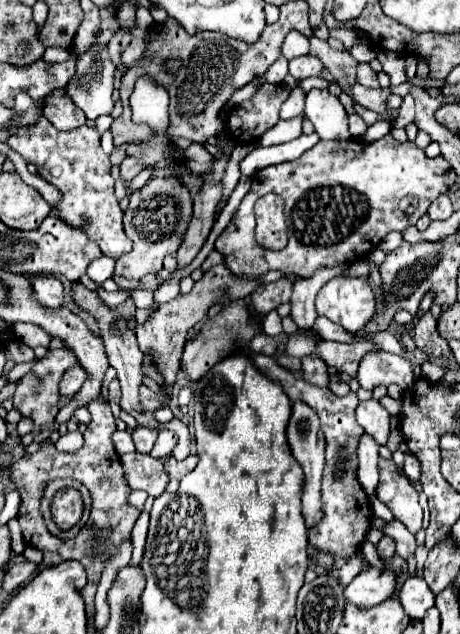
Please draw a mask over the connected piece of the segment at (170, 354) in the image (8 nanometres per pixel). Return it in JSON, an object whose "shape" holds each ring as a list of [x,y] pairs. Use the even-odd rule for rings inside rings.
{"shape":[[[218,264],[218,266],[212,266],[208,272],[204,272],[204,276],[198,282],[194,282],[192,292],[180,294],[178,298],[170,300],[160,310],[156,310],[146,324],[136,326],[134,332],[136,332],[136,338],[138,338],[138,346],[140,346],[140,350],[144,354],[152,354],[152,360],[154,360],[154,366],[156,366],[158,374],[164,378],[162,388],[168,390],[176,382],[178,364],[180,364],[180,356],[182,356],[182,348],[184,348],[188,330],[196,322],[200,322],[204,318],[204,314],[208,312],[208,308],[222,296],[222,290],[228,288],[228,296],[232,300],[238,300],[238,298],[244,298],[250,292],[254,292],[254,288],[258,288],[258,286],[260,286],[260,282],[256,282],[256,280],[234,278],[224,264]]]}

